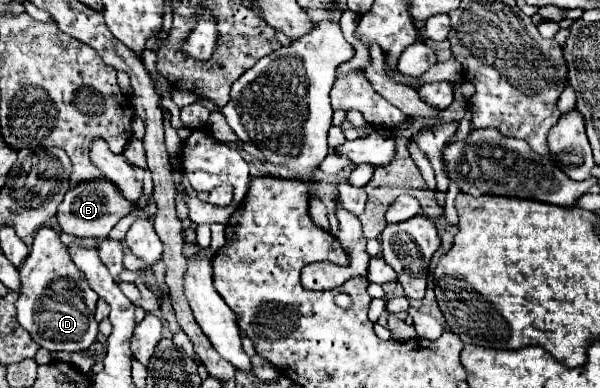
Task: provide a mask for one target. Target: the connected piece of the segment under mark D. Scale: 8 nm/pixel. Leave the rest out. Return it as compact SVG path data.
M42 226L34 234L30 254L20 268L20 280L22 290L16 302L18 322L42 348L50 352L76 352L96 342L98 322L94 320L94 312L98 294L86 284L86 276L70 260L70 252L54 228Z

